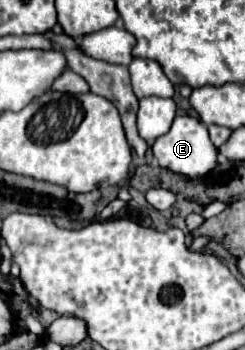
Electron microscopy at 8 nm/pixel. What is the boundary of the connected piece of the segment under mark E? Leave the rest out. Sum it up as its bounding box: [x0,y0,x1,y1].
[153,116,217,178]

